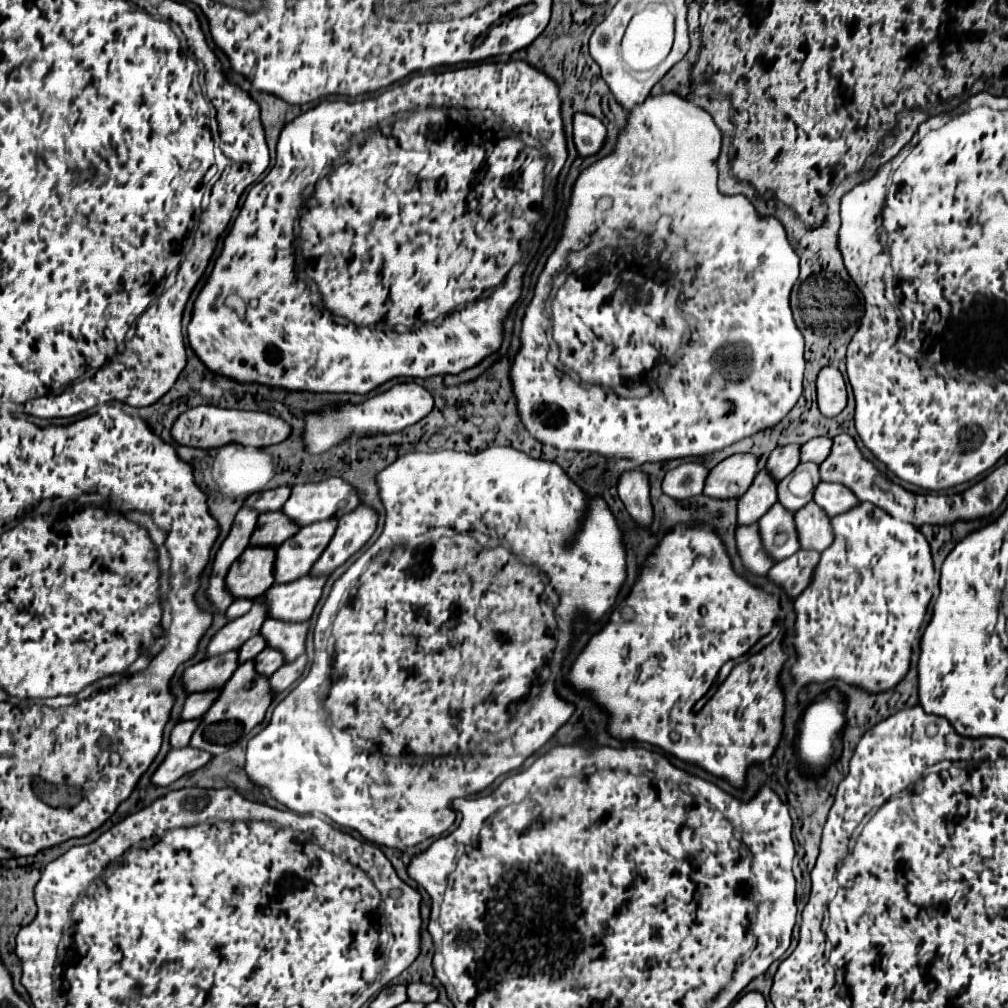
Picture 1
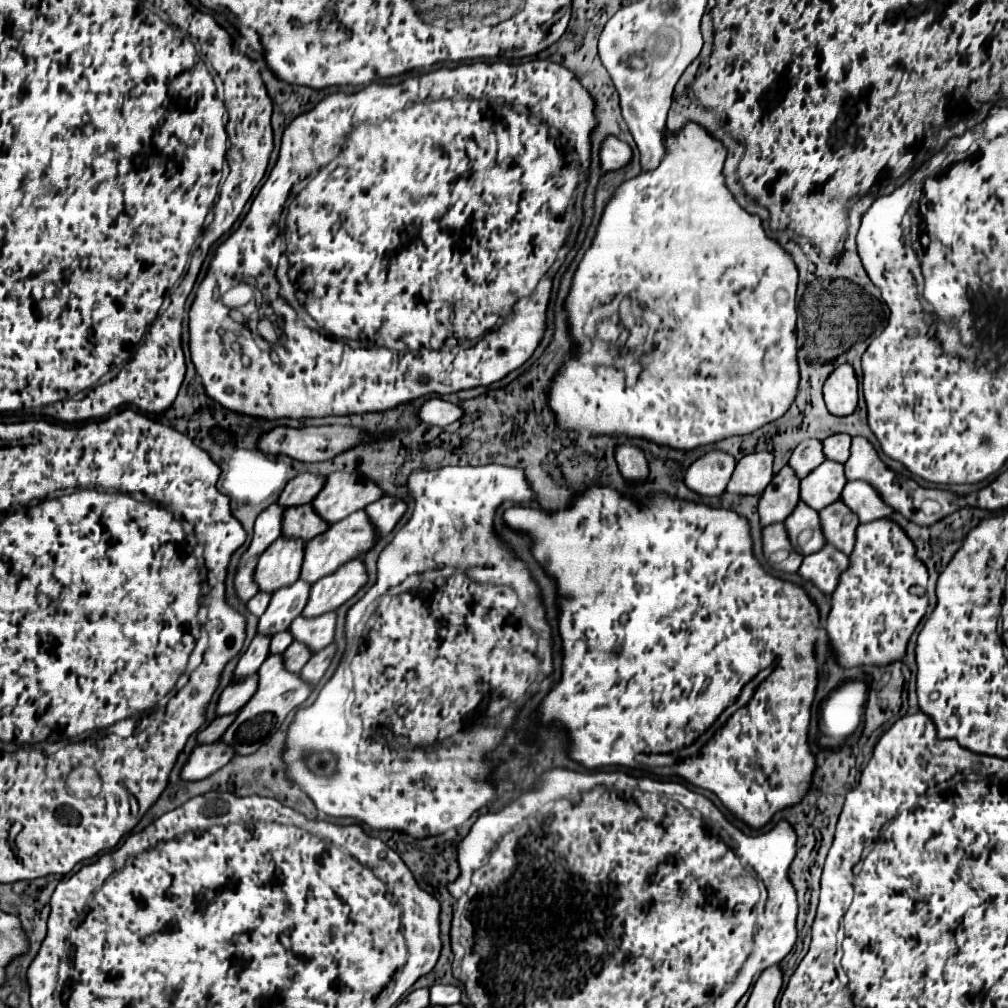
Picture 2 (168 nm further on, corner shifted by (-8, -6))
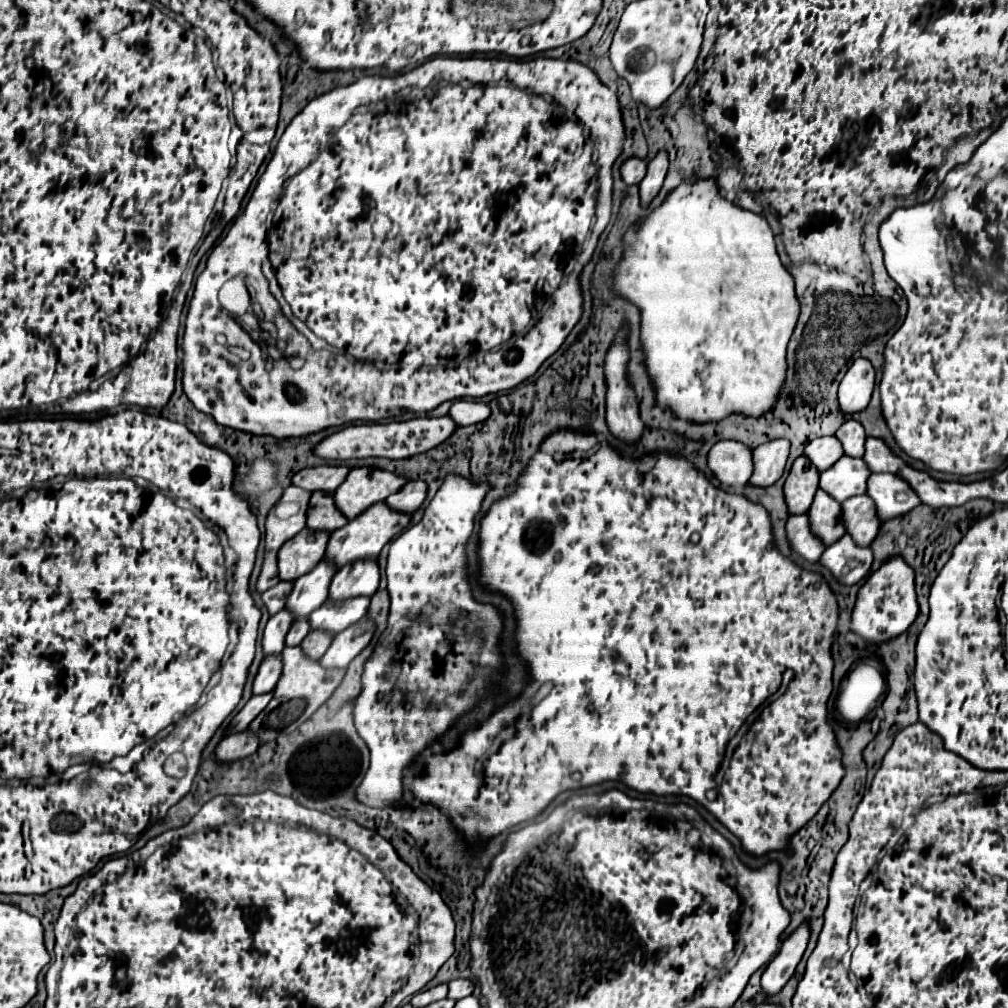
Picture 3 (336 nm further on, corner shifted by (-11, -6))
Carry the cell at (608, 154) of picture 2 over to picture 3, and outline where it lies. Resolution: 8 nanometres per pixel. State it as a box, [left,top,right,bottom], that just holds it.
[621,157,647,185]

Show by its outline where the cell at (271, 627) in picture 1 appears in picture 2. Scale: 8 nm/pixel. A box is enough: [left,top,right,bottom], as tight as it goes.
[288,613,336,653]

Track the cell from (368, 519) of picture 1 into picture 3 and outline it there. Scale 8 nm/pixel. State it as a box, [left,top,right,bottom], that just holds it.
[385,481,427,513]

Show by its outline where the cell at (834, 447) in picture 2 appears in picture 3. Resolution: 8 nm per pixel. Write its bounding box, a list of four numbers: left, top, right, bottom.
[837,419,865,457]

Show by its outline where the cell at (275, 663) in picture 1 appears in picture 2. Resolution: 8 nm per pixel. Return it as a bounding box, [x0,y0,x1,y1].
[282,641,312,673]

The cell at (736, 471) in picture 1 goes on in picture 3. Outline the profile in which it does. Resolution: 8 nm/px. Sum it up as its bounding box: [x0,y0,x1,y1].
[751,439,791,487]

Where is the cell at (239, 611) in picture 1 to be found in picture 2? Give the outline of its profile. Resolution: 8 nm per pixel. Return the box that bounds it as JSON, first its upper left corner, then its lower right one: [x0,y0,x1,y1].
[246,593,270,617]

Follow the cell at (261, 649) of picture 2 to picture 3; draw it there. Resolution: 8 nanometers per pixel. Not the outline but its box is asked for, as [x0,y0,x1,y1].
[263,609,295,655]

